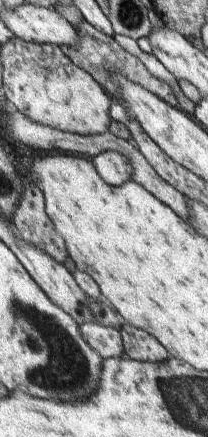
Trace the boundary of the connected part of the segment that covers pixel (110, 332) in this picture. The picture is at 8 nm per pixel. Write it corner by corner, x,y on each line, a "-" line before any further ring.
97,322
79,325
81,335
100,356
119,358
124,355
124,343
120,330
113,326
104,326

